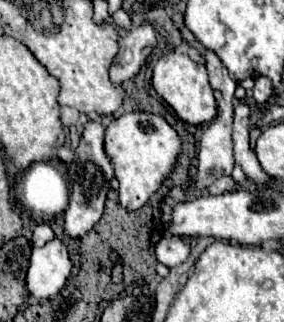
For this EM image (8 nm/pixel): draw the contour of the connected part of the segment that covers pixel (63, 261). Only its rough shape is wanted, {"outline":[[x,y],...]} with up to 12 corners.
{"outline":[[67,246],[33,248],[27,290],[55,296],[71,274]]}

